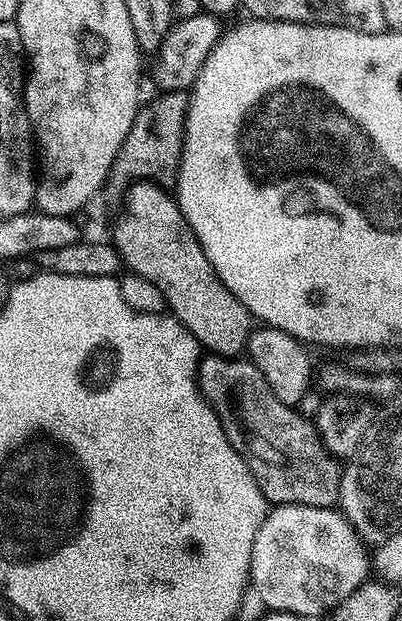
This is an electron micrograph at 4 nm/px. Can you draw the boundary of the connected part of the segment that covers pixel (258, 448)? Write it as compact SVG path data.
M212 353L200 357L199 391L221 420L221 428L225 428L225 436L229 444L233 444L233 448L247 461L247 467L253 472L268 503L276 506L301 504L330 507L338 503L339 485L343 475L340 459L335 458L323 447L323 441L315 431L314 421L308 415L299 413L296 407L287 406L281 400L277 400L277 396L273 396L273 388L269 388L269 380L261 376L259 369L251 361L243 356L226 358Z

